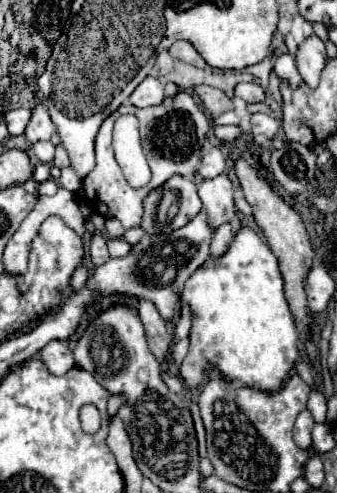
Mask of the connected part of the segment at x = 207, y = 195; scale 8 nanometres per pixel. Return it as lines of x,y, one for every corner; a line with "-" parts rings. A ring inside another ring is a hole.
219,174
217,178
203,180
199,186
199,198
207,210
207,220
213,232
221,224
227,224
235,218
237,208
233,202
233,186
229,176

